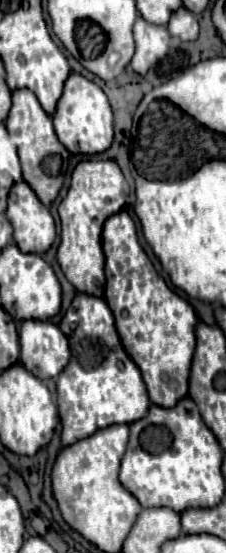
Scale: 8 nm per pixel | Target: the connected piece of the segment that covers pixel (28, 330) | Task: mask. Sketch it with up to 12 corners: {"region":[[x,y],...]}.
{"region":[[21,322],[21,364],[57,378],[71,352],[51,322]]}

